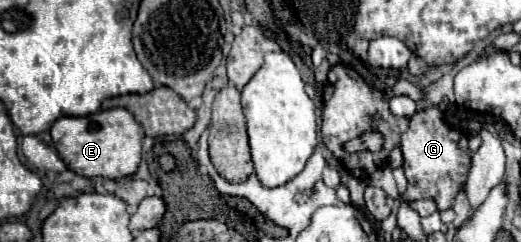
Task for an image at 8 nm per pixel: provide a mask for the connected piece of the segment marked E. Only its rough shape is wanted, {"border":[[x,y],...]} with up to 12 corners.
{"border":[[126,108],[62,116],[50,134],[80,176],[138,170],[144,130]]}

